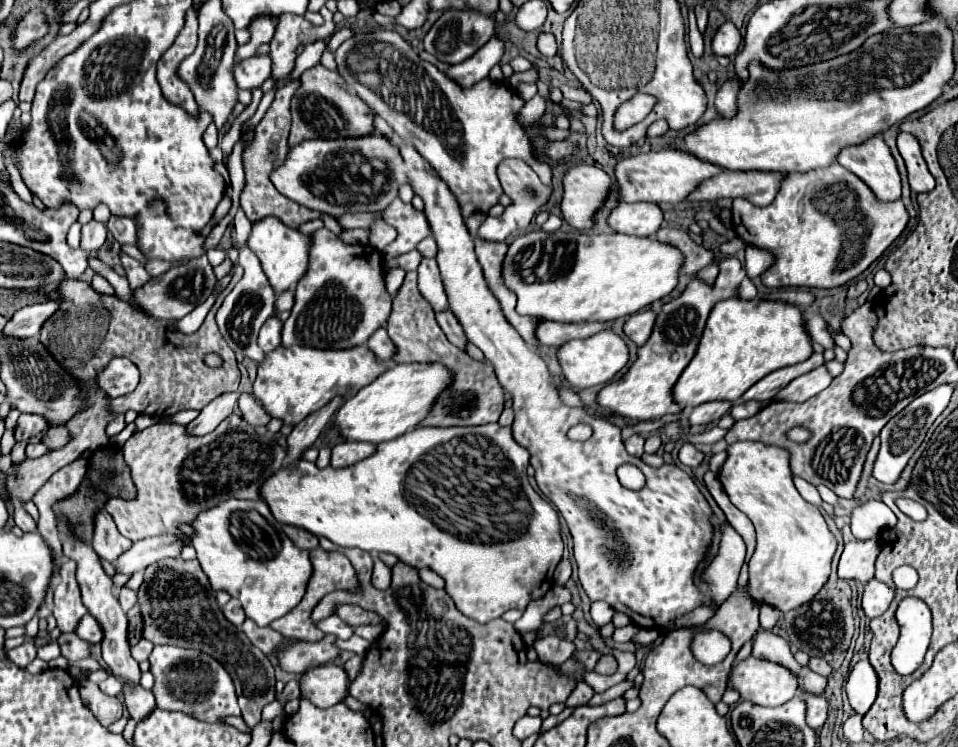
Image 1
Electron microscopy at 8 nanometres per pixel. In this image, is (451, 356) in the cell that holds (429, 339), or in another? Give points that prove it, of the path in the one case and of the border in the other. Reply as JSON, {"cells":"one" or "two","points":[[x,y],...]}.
{"cells":"one","points":[[440,346]]}

